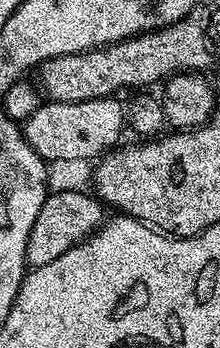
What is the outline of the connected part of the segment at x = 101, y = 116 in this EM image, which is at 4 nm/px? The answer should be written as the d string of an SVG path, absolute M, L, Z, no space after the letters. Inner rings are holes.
M115 96L99 97L98 99L90 99L89 101L79 101L78 103L66 103L65 101L45 100L39 107L38 111L34 111L34 115L30 115L22 123L24 130L24 138L30 143L30 147L34 147L34 151L42 158L45 163L53 163L52 161L88 161L99 158L105 151L111 151L121 144L120 136L123 135L124 129L126 133L126 109L122 104L116 102Z

